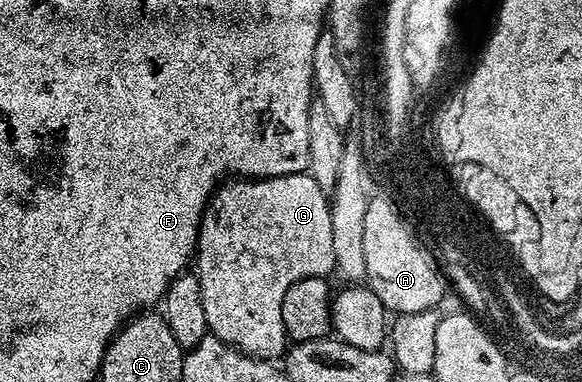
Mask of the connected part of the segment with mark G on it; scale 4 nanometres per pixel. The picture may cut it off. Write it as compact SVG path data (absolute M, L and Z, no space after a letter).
M308 172L268 179L229 179L214 189L201 217L201 228L197 231L195 272L199 279L199 291L203 295L203 315L207 315L209 333L218 337L223 344L232 345L237 352L244 353L246 357L258 357L260 361L276 362L284 358L287 352L287 338L283 327L283 295L287 295L287 287L291 287L291 283L299 283L299 279L308 277L328 278L334 270L335 246L331 243L331 201L326 190L321 189L317 180L310 177Z

